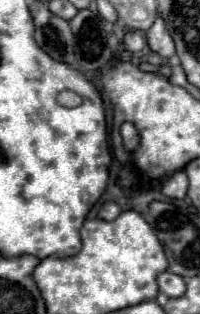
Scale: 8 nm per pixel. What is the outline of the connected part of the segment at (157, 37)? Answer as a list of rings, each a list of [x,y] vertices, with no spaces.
[[[156,18],[156,22],[152,24],[152,28],[146,32],[146,38],[148,38],[150,50],[154,50],[156,54],[160,54],[164,60],[168,60],[170,56],[176,54],[174,40],[170,38],[170,34],[168,34],[162,18]]]

